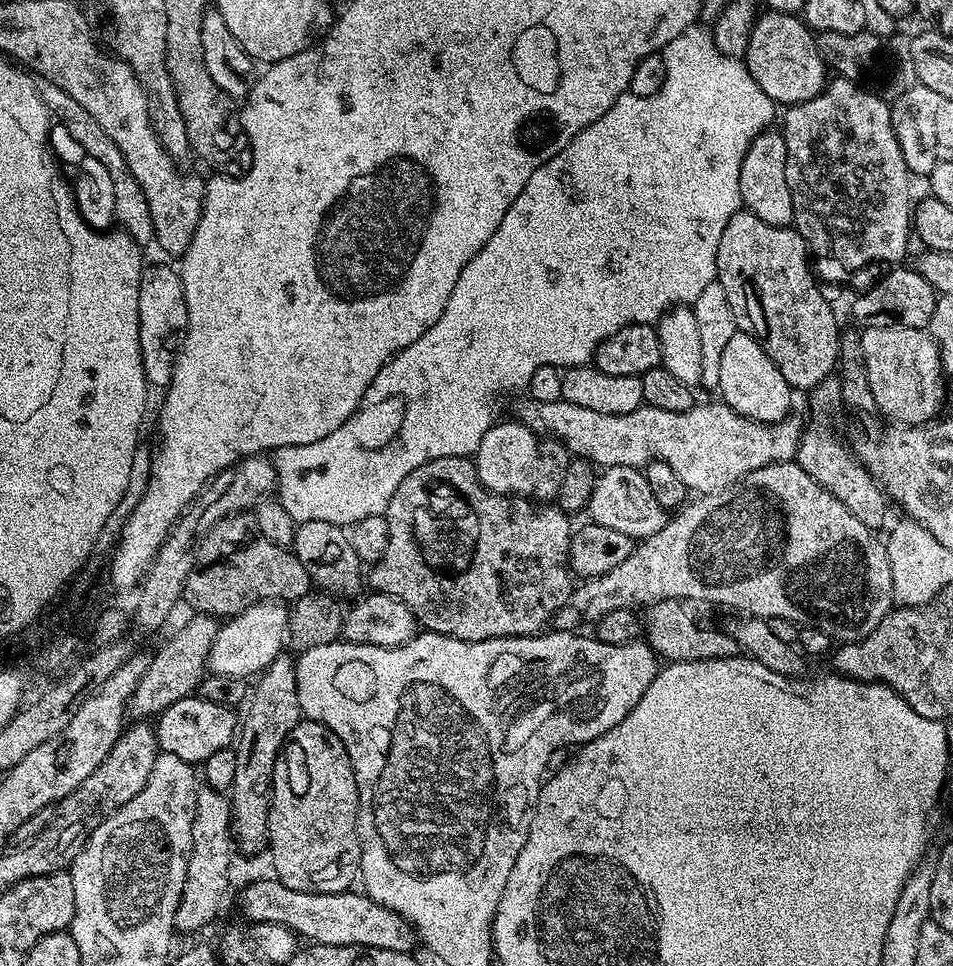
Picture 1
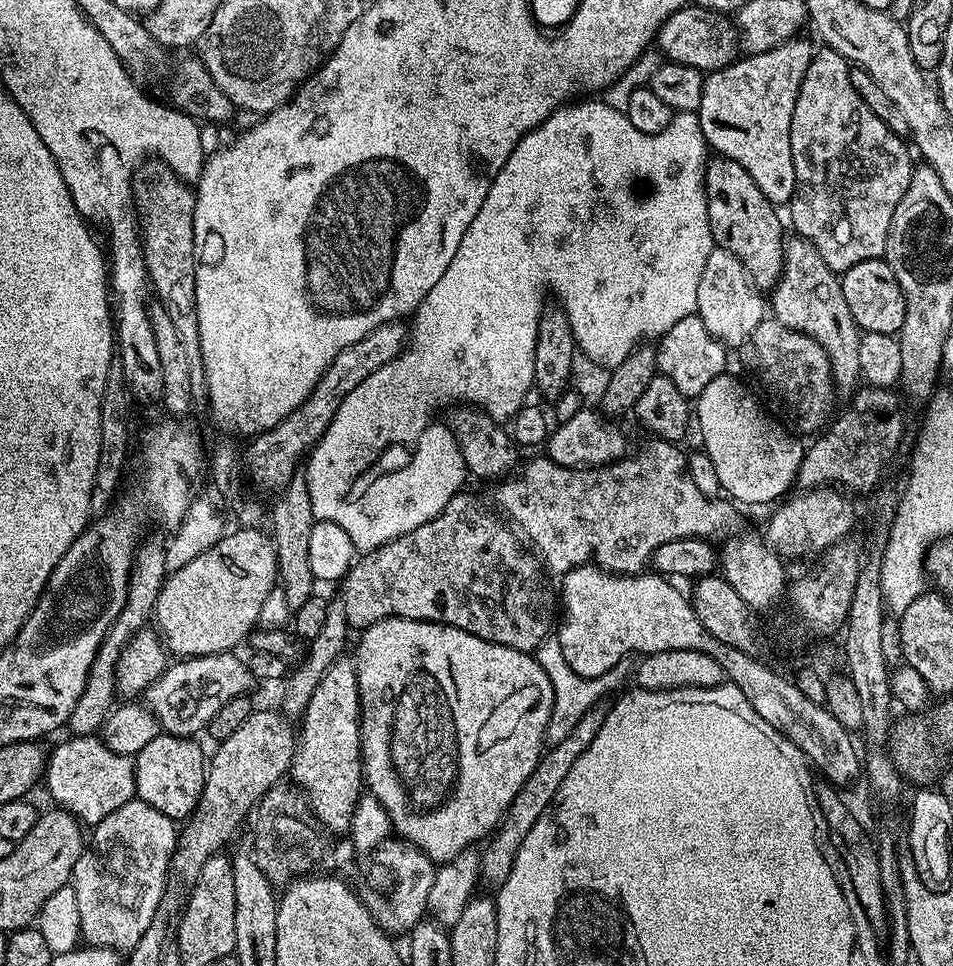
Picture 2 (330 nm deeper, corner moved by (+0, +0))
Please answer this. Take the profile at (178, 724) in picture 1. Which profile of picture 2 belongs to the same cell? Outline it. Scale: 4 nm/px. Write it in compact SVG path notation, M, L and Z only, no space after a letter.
M99 735L72 736L57 746L46 756L46 767L42 773L43 783L48 783L48 792L56 799L55 803L66 812L71 812L81 825L95 826L106 818L106 814L114 814L118 806L126 806L136 796L135 766L131 756L123 756L110 750Z

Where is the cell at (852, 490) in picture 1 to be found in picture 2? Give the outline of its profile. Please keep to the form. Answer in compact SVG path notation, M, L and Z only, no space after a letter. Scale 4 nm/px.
M793 235L784 245L784 269L770 292L770 312L782 326L814 338L826 350L837 389L855 389L861 383L858 346L862 333L854 322L854 314L846 307L846 298L842 298L840 276L822 262L822 254L801 236Z

